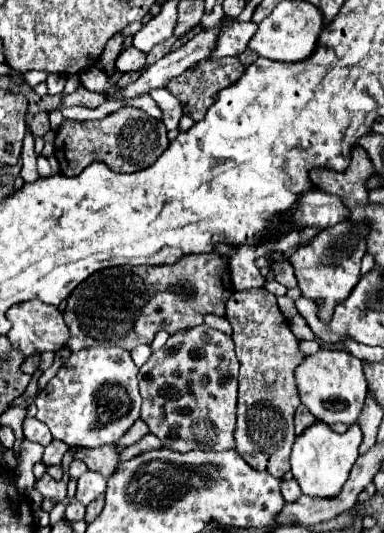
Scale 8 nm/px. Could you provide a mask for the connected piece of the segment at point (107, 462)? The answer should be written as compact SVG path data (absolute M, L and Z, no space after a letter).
M103 445L103 447L95 447L95 449L81 449L77 453L77 459L85 461L91 471L101 473L105 479L109 479L121 463L119 453L113 445Z

